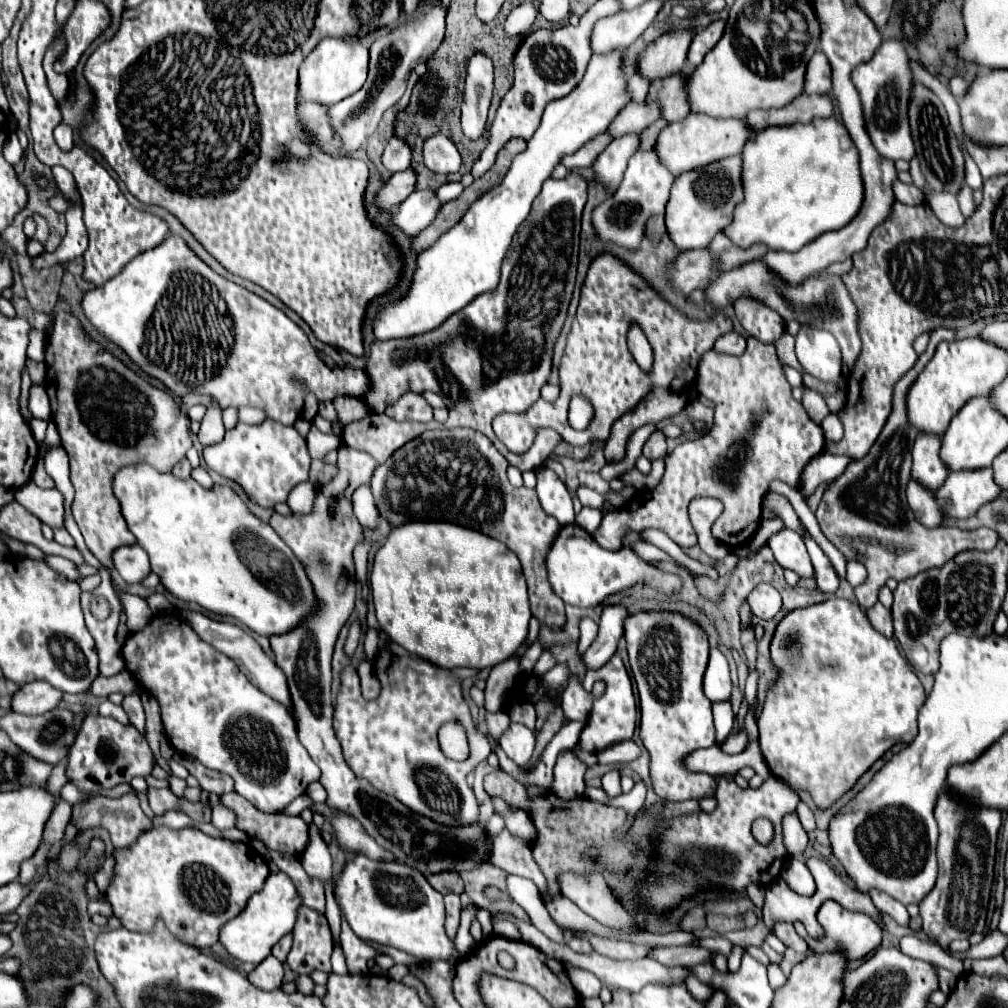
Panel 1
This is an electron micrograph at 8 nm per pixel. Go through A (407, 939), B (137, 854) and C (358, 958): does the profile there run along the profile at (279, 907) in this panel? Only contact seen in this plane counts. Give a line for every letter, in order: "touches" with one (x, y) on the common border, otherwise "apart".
A: apart
B: touches (244, 907)
C: apart

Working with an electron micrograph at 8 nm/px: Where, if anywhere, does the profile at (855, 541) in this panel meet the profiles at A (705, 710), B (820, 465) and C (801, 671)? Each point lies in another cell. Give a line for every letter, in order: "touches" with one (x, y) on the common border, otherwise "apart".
A: apart
B: touches (843, 472)
C: touches (859, 604)

